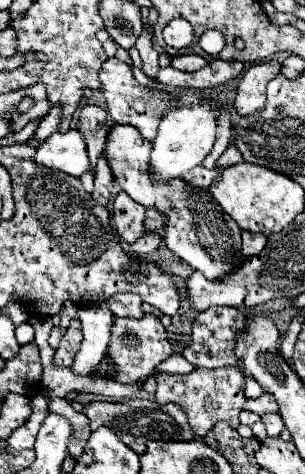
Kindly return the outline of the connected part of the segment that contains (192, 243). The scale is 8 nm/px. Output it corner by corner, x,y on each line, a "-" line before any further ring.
115,123
107,135
105,145
107,145
105,159
119,187
133,201
145,207
155,205
159,211
169,215
163,239
165,239
165,245
179,259
183,259
195,271
203,273
209,281
219,281
243,265
247,257
241,255
241,229
221,209
221,205
213,199
213,195
207,189
187,185
185,181
173,181
173,185
161,185
151,181
147,173
151,141
141,137
141,133
133,125

